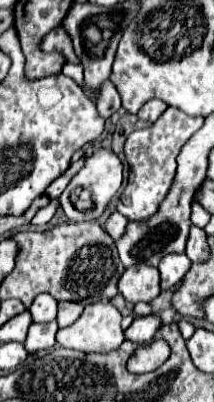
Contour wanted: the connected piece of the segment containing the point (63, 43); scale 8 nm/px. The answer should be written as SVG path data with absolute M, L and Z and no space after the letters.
M62 25L54 27L50 33L44 35L44 39L40 41L40 49L46 53L58 51L64 55L64 59L68 63L80 63L80 59L74 55L74 47L70 43L70 35L66 35L66 29Z

